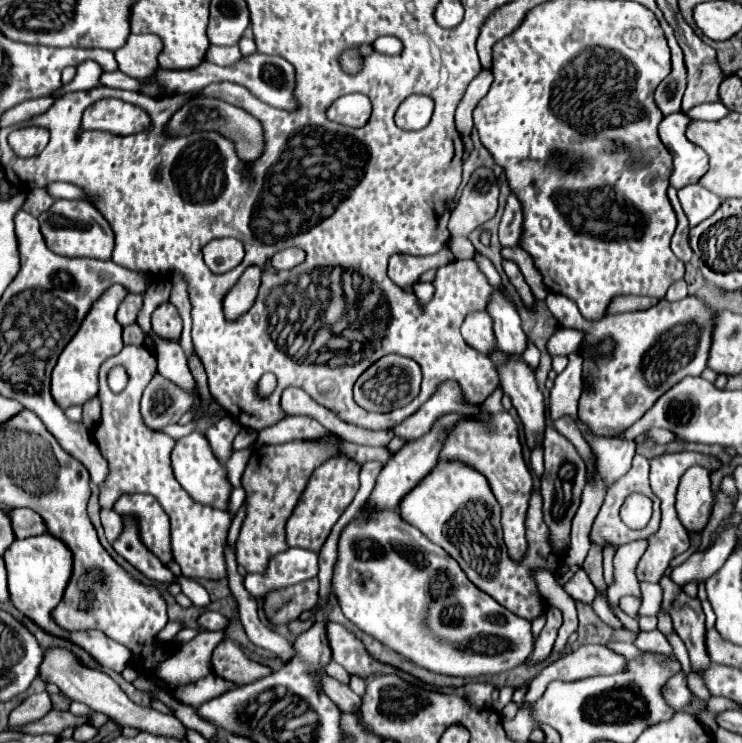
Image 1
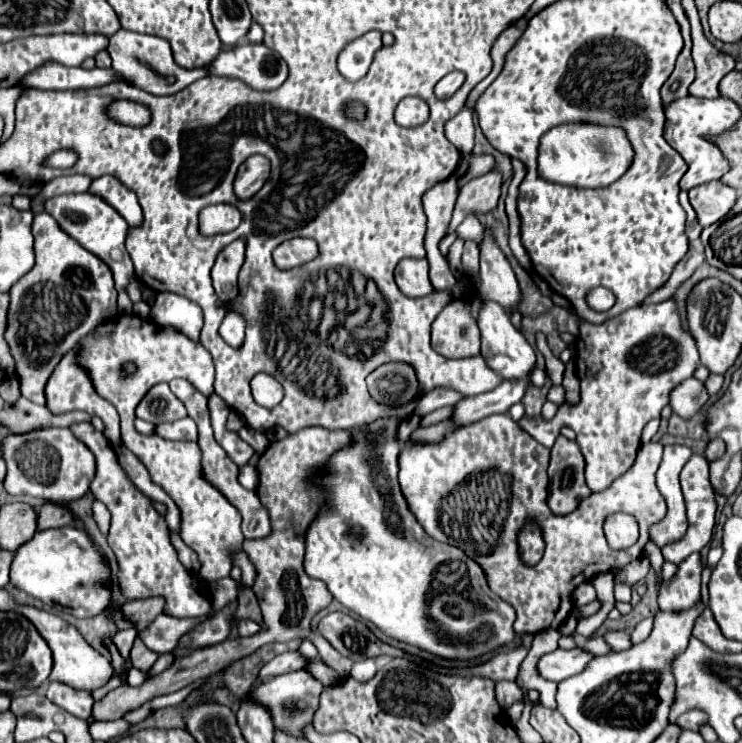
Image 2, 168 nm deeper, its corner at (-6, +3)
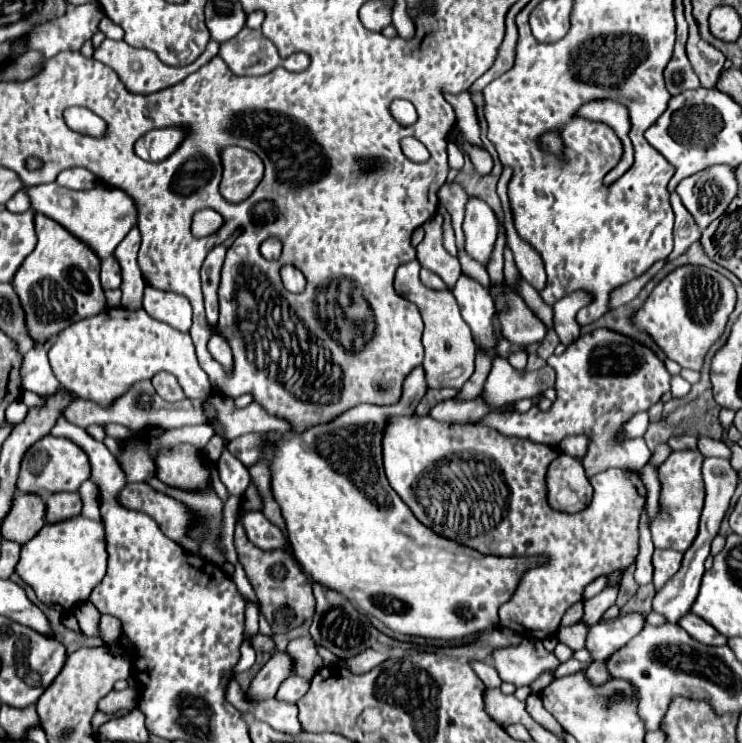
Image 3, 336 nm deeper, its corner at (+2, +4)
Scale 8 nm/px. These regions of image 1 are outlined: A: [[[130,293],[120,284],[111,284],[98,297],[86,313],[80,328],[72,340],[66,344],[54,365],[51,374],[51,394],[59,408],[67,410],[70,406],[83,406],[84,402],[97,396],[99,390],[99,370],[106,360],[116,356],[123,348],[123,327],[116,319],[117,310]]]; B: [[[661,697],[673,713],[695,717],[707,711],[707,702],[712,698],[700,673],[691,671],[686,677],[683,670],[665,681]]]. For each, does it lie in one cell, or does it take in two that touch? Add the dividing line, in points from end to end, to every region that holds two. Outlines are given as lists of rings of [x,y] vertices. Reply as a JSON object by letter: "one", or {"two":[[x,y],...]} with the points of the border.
{"A":"one","B":{"two":[[687,677],[685,683],[688,688],[706,702]]}}

